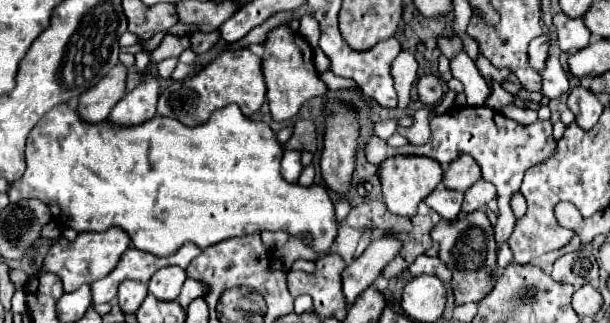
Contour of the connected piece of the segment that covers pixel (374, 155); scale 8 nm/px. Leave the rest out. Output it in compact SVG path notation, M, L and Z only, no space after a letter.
M453 106L449 112L433 116L429 120L429 126L431 126L431 138L421 148L415 148L409 144L405 144L401 148L391 148L385 140L381 140L377 136L369 136L369 140L365 144L367 162L381 164L385 158L391 158L397 154L417 154L417 156L435 158L443 168L447 168L457 156L471 154L479 162L483 178L493 182L497 188L499 220L495 226L495 242L501 248L503 244L507 244L507 240L513 232L513 226L515 226L515 216L511 212L509 200L515 192L519 192L525 170L529 166L549 160L557 152L557 142L551 136L551 122L537 120L535 124L523 126L523 124L517 124L517 122L505 118L499 110L493 110L489 106Z

